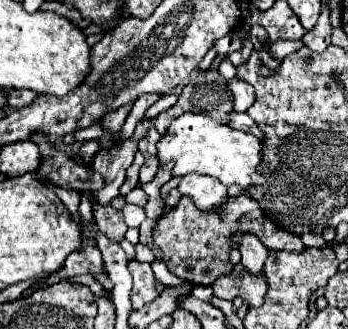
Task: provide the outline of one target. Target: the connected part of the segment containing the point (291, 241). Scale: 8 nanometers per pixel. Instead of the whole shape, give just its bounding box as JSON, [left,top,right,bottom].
[154,195,306,285]

